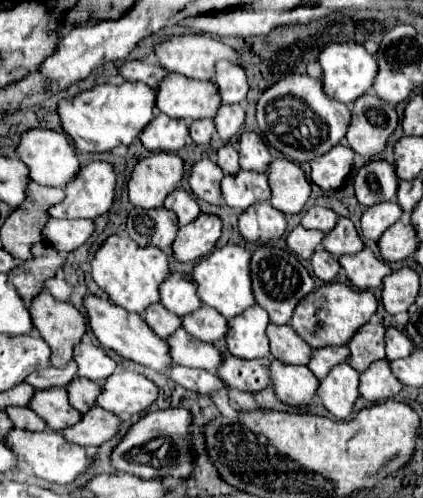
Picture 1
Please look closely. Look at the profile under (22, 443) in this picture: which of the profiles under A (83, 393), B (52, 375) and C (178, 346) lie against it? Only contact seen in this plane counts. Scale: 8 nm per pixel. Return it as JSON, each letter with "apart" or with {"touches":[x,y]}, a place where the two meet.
{"A":"apart","B":"apart","C":"apart"}

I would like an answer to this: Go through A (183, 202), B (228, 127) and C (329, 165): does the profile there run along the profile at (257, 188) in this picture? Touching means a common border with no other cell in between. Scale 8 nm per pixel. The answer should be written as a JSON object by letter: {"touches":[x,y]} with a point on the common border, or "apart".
{"A":"apart","B":"apart","C":"apart"}

